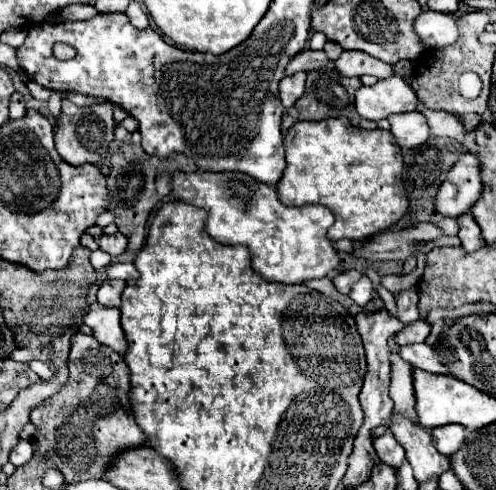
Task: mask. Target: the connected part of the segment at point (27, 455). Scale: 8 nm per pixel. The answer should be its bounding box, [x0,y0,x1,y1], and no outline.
[10,441,32,467]

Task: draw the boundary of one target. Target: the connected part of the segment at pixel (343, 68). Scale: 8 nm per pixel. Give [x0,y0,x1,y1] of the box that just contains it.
[336,51,392,79]

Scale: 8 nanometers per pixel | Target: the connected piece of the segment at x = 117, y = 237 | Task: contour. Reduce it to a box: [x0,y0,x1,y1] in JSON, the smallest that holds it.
[96,233,128,257]

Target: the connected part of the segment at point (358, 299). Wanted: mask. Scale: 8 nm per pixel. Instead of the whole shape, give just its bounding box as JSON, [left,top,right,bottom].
[350,277,374,305]

